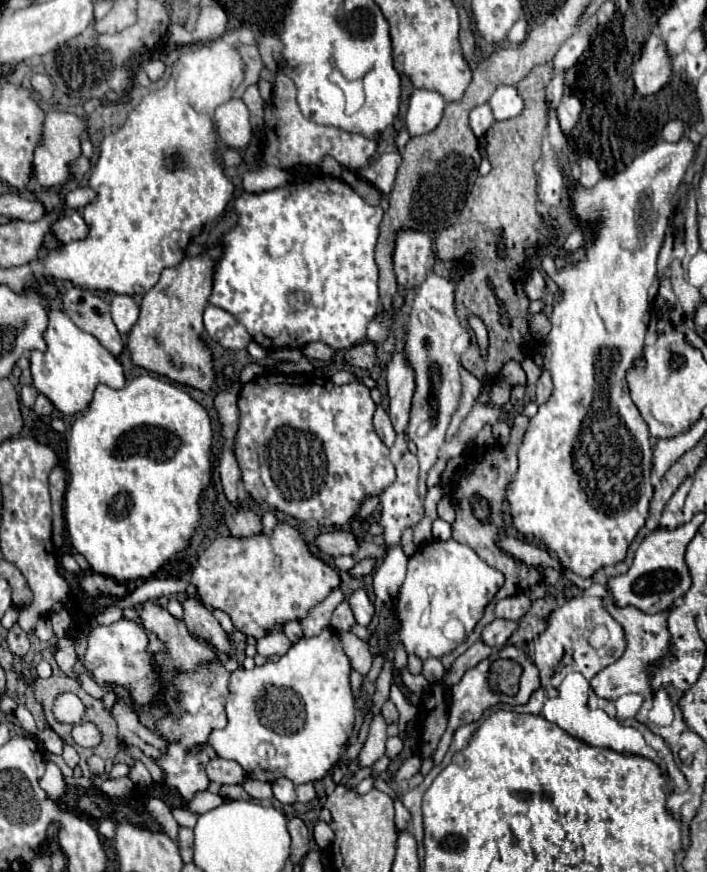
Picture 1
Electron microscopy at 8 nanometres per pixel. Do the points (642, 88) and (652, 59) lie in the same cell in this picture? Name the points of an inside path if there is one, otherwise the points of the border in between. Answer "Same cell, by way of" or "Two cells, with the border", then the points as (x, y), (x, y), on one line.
Same cell, by way of (640, 82)

